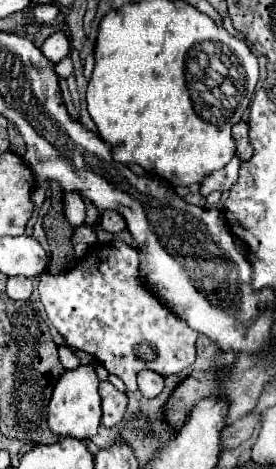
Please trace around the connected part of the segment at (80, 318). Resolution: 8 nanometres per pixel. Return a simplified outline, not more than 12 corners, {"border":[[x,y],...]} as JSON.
{"border":[[91,250],[39,294],[69,346],[137,390],[199,334],[141,286],[137,250]]}

